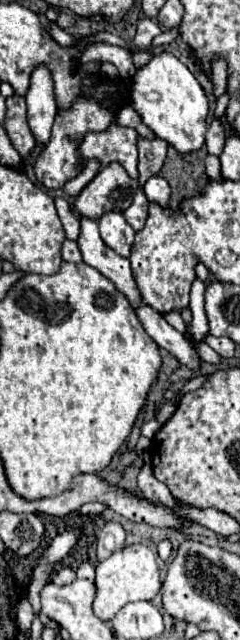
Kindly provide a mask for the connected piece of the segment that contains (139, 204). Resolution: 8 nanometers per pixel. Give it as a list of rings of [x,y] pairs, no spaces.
[[[138,189],[138,193],[134,195],[132,205],[124,211],[124,217],[126,217],[126,221],[132,225],[132,229],[140,231],[140,229],[144,227],[146,213],[148,213],[148,199],[146,199],[146,195]]]

